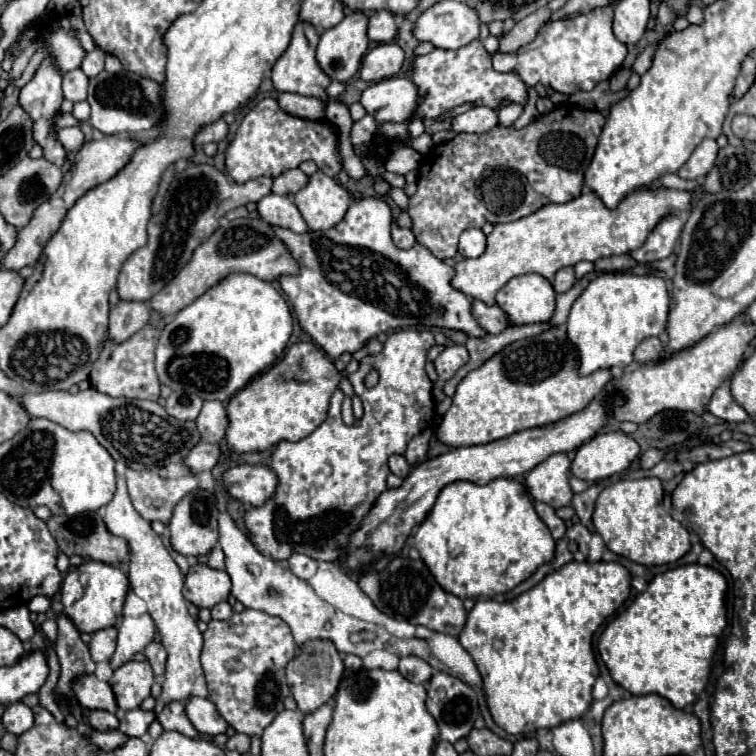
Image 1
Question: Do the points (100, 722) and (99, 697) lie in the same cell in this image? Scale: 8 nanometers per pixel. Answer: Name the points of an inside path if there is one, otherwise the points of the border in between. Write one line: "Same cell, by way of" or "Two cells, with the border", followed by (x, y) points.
Two cells, with the border (88, 712), (94, 710), (103, 710), (109, 711), (109, 713), (118, 714)

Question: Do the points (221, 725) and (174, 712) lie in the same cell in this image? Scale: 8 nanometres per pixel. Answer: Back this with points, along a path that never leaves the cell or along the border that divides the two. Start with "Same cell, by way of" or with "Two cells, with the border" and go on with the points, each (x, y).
Two cells, with the border (185, 704), (187, 717), (195, 726), (195, 729), (201, 735), (213, 737)

